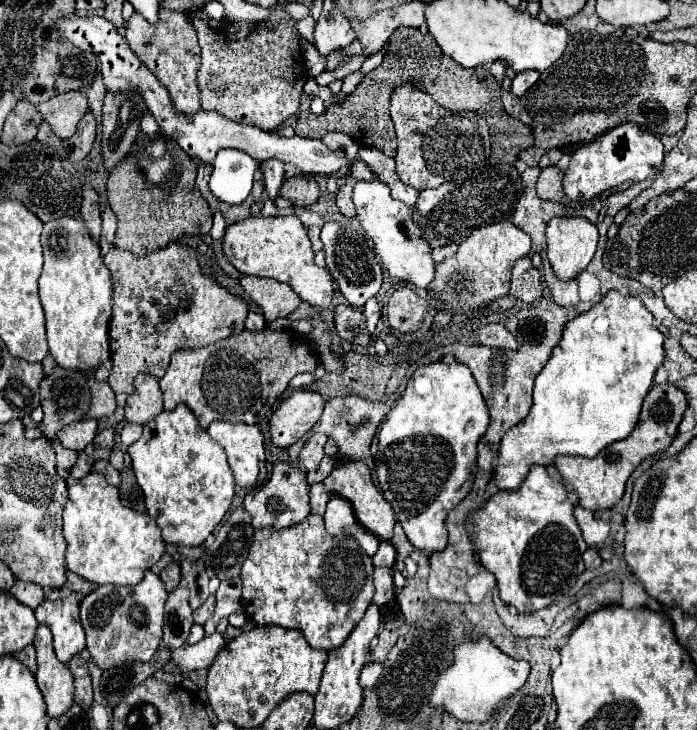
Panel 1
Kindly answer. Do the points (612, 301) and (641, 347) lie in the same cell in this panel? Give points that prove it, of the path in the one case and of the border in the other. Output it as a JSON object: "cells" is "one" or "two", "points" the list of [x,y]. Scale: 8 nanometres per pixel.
{"cells":"one","points":[[623,325]]}

